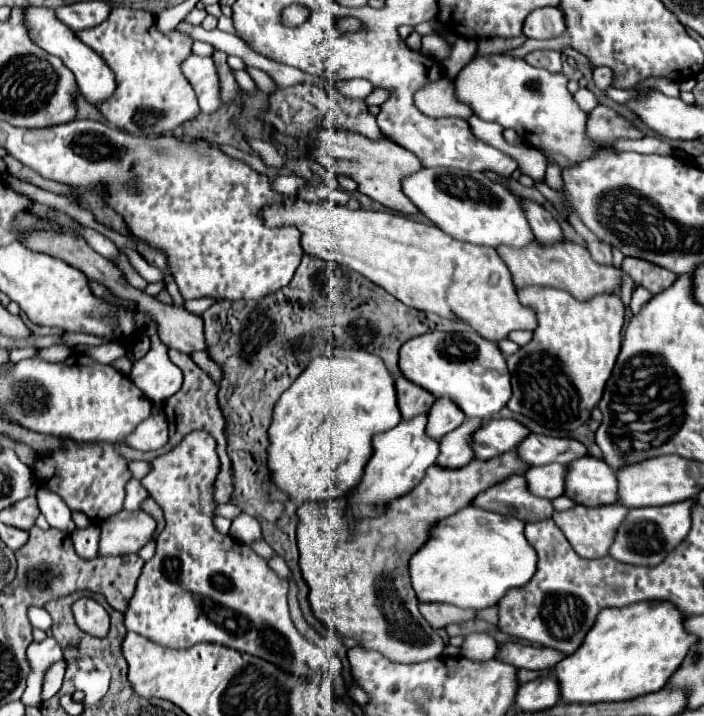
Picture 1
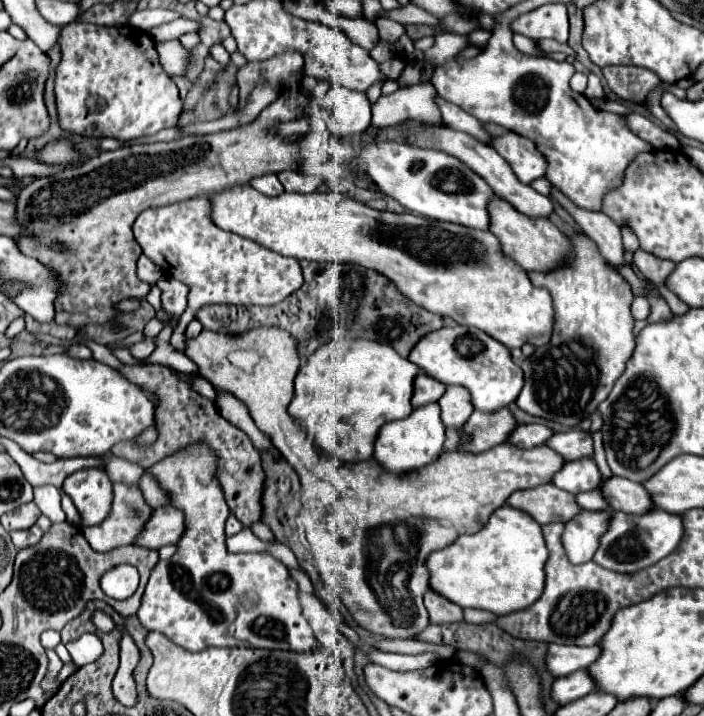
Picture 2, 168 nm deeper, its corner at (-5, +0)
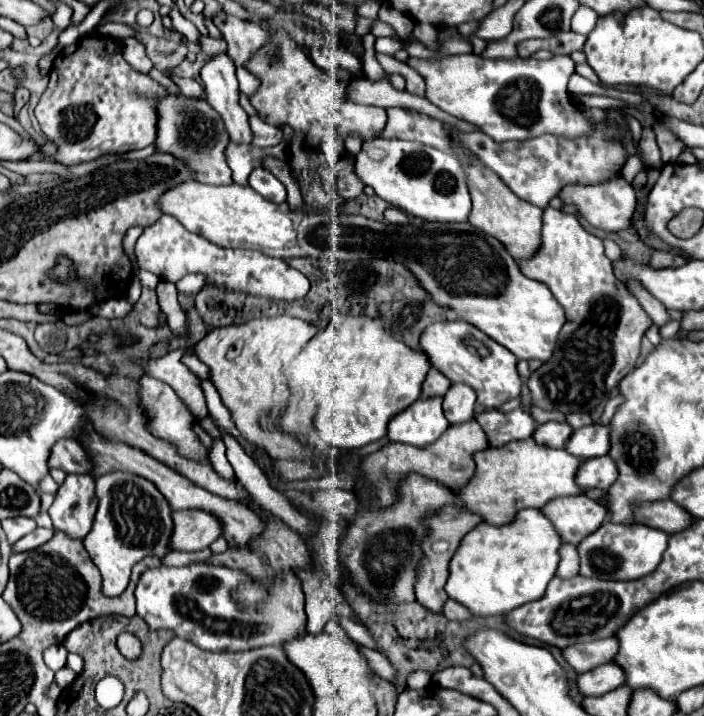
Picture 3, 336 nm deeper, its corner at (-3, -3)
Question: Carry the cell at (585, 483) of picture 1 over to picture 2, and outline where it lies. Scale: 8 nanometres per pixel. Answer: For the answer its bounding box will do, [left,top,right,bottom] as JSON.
[598,477,654,515]

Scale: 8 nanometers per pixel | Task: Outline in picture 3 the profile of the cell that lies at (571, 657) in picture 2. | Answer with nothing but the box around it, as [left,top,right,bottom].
[564,636,618,672]

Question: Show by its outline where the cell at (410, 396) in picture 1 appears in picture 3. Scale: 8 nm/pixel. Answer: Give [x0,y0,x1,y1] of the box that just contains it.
[422,366,450,396]

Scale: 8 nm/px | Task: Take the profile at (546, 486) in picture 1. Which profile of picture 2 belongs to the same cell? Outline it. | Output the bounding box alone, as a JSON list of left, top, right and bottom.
[552,459,602,493]

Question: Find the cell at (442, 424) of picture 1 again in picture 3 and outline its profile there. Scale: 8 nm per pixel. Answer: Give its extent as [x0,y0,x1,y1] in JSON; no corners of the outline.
[444,384,476,424]

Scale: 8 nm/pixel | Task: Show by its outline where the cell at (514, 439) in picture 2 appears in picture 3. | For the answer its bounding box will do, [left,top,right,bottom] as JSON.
[534,422,572,448]

